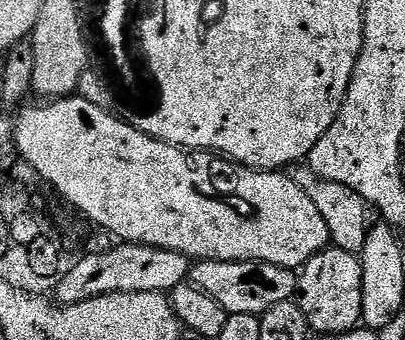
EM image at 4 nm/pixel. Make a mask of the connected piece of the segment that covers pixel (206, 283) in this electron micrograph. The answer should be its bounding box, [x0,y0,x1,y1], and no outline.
[189,260,299,317]

